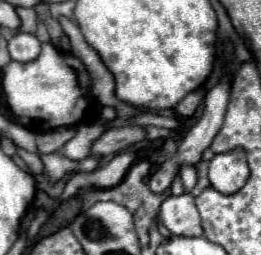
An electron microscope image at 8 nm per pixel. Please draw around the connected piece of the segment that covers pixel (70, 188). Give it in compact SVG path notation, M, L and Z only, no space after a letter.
M118 153L106 167L92 173L76 173L64 187L58 201L70 199L82 187L116 187L126 175L128 167L134 163L136 153Z

